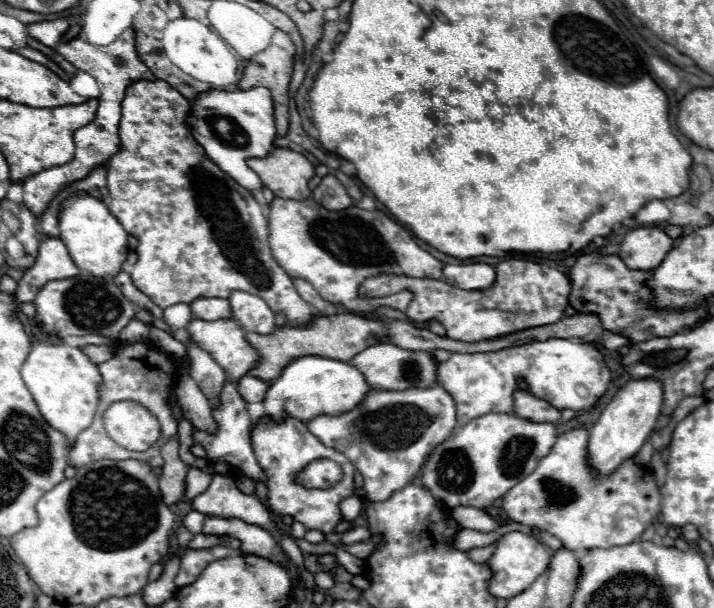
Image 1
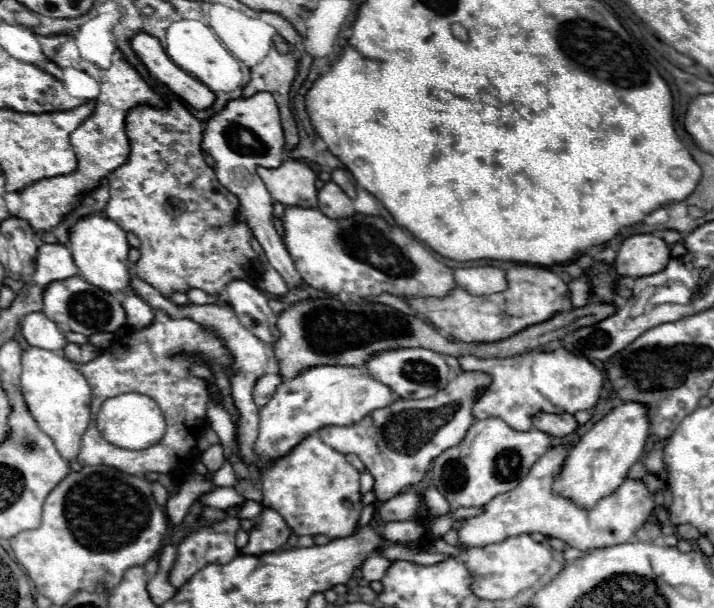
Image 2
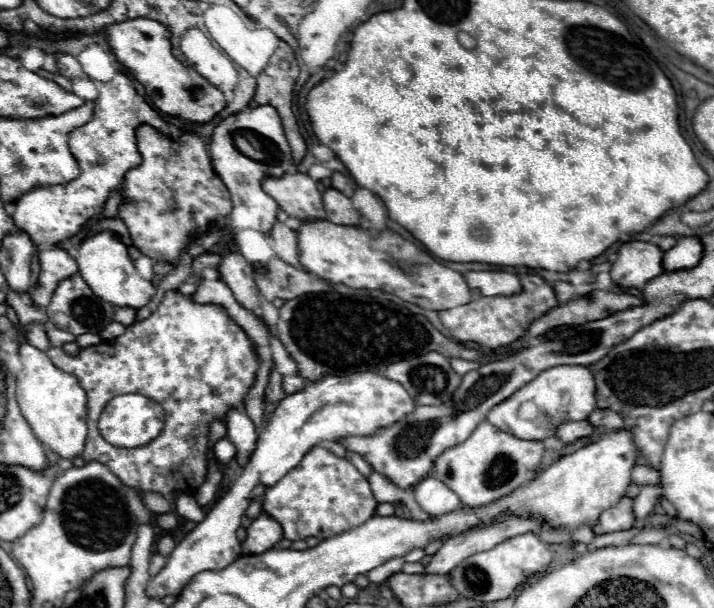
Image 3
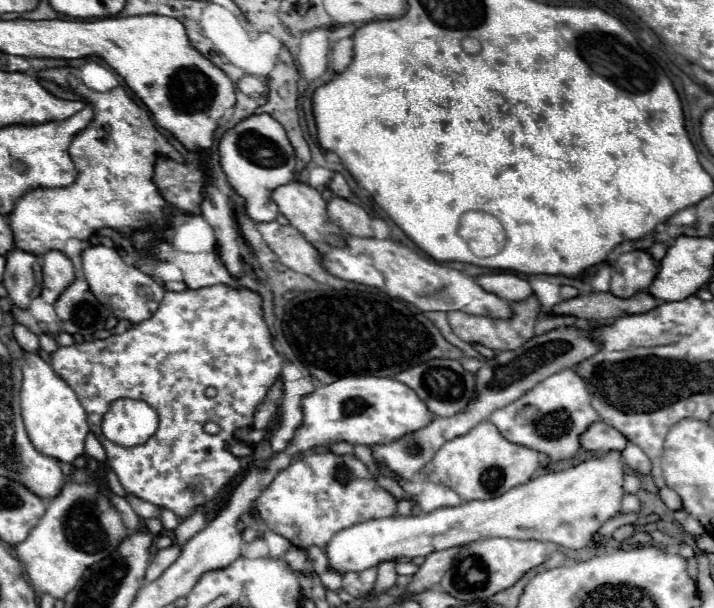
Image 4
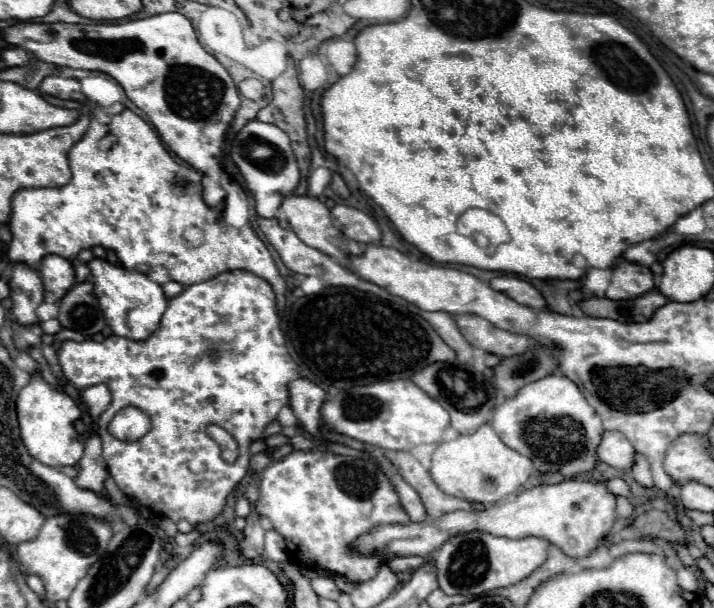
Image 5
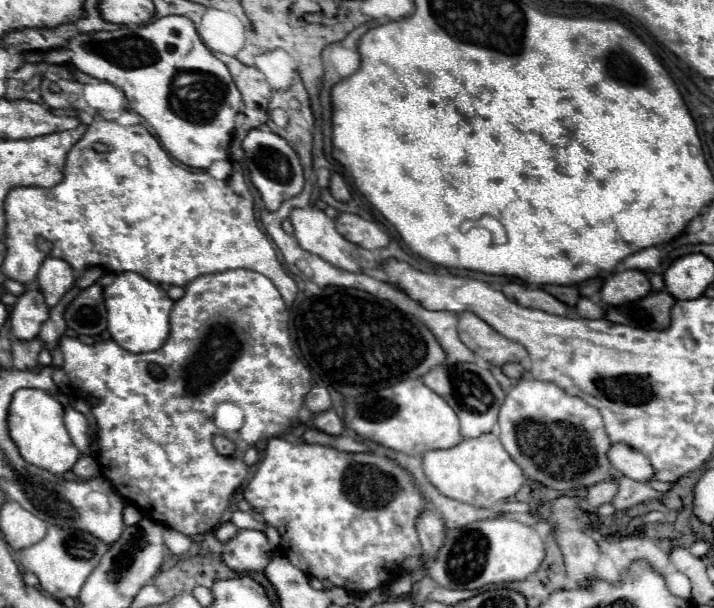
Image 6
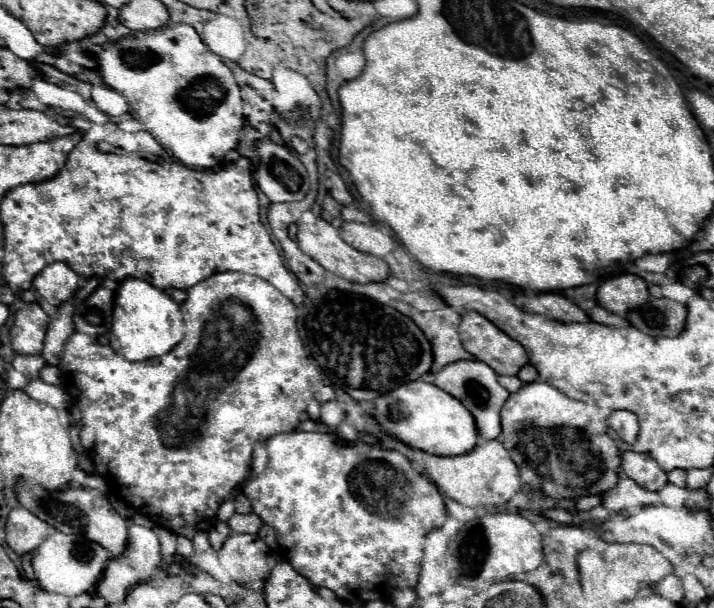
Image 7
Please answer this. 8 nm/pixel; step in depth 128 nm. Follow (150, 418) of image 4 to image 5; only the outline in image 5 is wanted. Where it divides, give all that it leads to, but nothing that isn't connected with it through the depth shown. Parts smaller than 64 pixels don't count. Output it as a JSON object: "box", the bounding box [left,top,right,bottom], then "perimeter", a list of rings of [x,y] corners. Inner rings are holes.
{"box":[110,406,150,440],"perimeter":[[[134,406],[120,410],[110,422],[110,434],[120,440],[138,440],[150,430],[150,418]]]}

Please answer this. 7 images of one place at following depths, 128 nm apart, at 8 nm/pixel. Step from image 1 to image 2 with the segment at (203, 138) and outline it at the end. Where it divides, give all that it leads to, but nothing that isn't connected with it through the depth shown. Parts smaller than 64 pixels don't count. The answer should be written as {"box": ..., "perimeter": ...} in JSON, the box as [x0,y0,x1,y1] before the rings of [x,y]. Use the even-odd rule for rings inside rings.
{"box":[202,92,302,286],"perimeter":[[[258,92],[252,98],[230,100],[220,114],[212,116],[206,122],[202,150],[214,160],[208,162],[208,166],[216,172],[220,184],[224,184],[224,188],[228,188],[234,196],[238,196],[240,200],[238,220],[248,224],[248,228],[264,248],[268,262],[278,270],[278,274],[286,280],[288,286],[300,286],[302,278],[296,272],[294,262],[272,222],[274,200],[266,190],[264,182],[260,180],[260,176],[256,174],[258,166],[278,168],[284,162],[284,132],[274,98],[268,92]]]}

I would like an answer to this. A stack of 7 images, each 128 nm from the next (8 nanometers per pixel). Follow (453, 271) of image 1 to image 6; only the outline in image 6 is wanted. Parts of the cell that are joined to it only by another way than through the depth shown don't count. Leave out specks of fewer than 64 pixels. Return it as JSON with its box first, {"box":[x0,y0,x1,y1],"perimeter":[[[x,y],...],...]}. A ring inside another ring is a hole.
{"box":[502,282,570,316],"perimeter":[[[510,282],[502,288],[502,292],[508,296],[508,300],[518,302],[520,306],[526,306],[526,308],[538,308],[538,310],[544,310],[544,312],[556,314],[556,316],[568,316],[570,314],[570,308],[564,302],[560,302],[558,298],[554,298],[552,294],[548,294],[540,288],[530,290],[524,284]]]}

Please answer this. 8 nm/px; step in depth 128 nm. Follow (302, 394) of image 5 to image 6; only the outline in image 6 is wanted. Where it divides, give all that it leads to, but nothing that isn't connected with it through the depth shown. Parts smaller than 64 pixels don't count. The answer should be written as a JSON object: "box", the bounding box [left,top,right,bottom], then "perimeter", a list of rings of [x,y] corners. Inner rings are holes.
{"box":[304,386,332,414],"perimeter":[[[314,386],[314,388],[308,392],[304,406],[306,406],[310,412],[314,412],[314,414],[332,408],[332,402],[330,402],[330,394],[328,394],[328,390],[326,390],[324,386]]]}

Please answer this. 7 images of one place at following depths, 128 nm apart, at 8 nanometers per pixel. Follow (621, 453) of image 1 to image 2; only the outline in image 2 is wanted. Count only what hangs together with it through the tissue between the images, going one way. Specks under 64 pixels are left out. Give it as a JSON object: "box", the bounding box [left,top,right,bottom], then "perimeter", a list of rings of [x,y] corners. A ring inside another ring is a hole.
{"box":[552,402,648,508],"perimeter":[[[624,402],[594,424],[582,440],[568,452],[564,464],[560,466],[556,480],[552,482],[552,492],[572,500],[580,508],[594,508],[598,500],[614,494],[620,484],[628,478],[628,470],[640,460],[644,444],[648,440],[648,418],[646,406],[636,402]]]}

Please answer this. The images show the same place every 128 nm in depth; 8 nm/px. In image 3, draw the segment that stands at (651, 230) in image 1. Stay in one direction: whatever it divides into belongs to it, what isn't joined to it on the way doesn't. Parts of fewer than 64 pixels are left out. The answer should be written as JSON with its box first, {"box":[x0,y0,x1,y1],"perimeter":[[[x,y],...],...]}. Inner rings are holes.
{"box":[610,240,662,288],"perimeter":[[[632,240],[622,244],[610,276],[622,288],[644,288],[662,272],[662,250],[650,242]]]}

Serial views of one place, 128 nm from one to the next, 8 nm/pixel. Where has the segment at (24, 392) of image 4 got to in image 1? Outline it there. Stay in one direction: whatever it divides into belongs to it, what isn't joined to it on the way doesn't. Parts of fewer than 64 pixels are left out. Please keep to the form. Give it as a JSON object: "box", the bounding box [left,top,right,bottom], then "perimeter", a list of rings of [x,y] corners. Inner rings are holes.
{"box":[22,342,100,446],"perimeter":[[[34,342],[32,350],[22,364],[22,380],[26,382],[34,402],[38,404],[44,420],[62,432],[72,446],[78,434],[92,424],[96,406],[98,406],[98,382],[100,374],[94,362],[82,354],[80,348],[72,348],[68,344],[48,344]]]}

